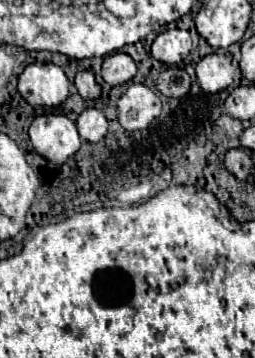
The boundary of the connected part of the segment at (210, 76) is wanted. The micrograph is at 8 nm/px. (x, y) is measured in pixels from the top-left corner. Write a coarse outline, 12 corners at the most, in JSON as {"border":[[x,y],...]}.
{"border":[[208,54],[196,64],[204,92],[226,90],[234,80],[232,60]]}

